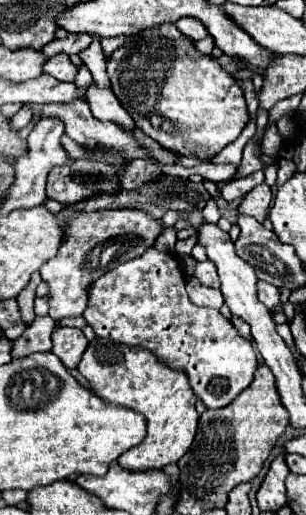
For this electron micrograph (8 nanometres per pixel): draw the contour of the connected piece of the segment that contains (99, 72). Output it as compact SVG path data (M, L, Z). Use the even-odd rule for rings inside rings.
M92 35L92 43L90 43L90 46L78 55L90 70L92 77L94 77L94 83L98 87L102 87L102 89L108 89L110 87L110 80L106 73L106 61L104 61L100 37Z

